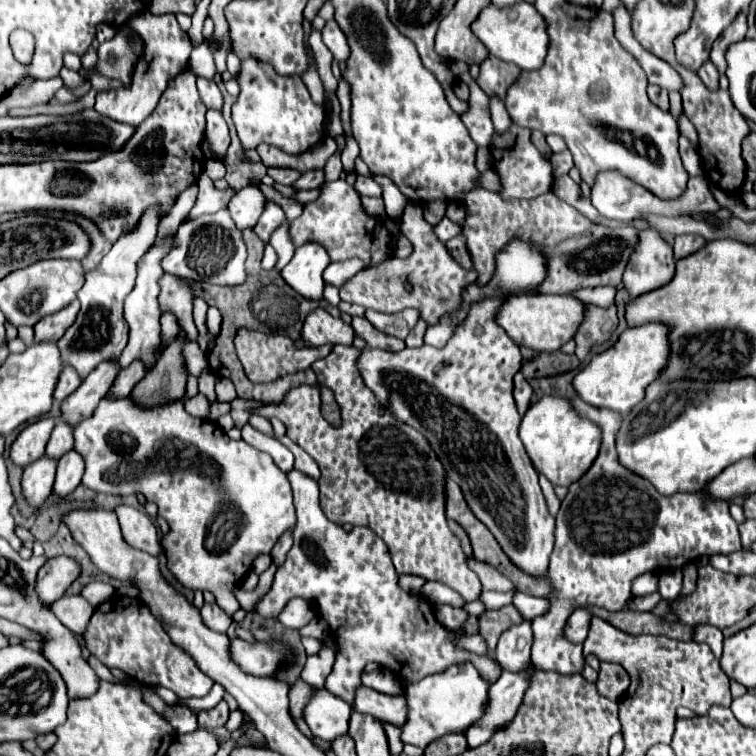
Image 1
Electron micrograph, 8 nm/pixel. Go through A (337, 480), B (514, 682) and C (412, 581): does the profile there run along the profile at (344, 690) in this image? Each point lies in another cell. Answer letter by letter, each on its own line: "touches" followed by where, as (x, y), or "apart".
A: touches (383, 542)
B: touches (498, 678)
C: touches (405, 590)

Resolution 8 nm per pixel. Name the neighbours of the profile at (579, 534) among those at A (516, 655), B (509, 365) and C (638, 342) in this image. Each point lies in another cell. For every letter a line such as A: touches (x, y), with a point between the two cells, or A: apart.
A: touches (532, 643)
B: touches (553, 545)
C: touches (599, 407)

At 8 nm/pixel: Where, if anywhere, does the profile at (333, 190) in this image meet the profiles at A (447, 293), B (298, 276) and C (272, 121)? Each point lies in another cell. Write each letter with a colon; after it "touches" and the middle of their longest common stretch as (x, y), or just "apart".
A: touches (377, 265)
B: touches (320, 245)
C: apart

